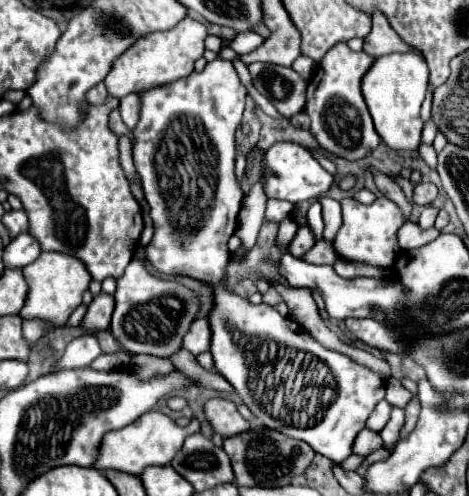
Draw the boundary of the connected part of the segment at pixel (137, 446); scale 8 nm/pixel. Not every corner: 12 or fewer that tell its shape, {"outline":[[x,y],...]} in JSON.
{"outline":[[159,411],[103,435],[95,469],[141,475],[167,465],[185,429]]}

